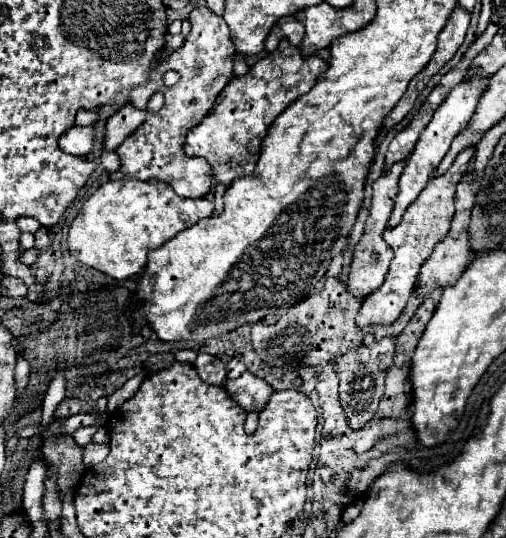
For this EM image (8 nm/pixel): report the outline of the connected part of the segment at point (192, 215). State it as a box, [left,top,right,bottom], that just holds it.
[68,179,214,279]

